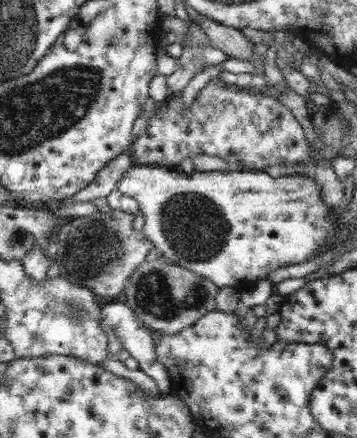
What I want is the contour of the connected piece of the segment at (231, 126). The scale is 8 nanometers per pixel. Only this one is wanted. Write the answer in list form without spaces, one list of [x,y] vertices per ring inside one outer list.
[[[213,79],[195,99],[190,112],[185,109],[182,97],[167,97],[156,103],[156,112],[150,116],[150,121],[141,135],[133,140],[132,148],[135,161],[138,164],[168,165],[180,164],[187,157],[197,154],[218,156],[227,163],[227,170],[250,169],[265,171],[265,168],[275,164],[297,164],[309,162],[309,143],[302,124],[295,115],[285,107],[279,99],[270,94],[255,94],[245,89],[233,88],[232,85],[223,85],[221,79]]]

